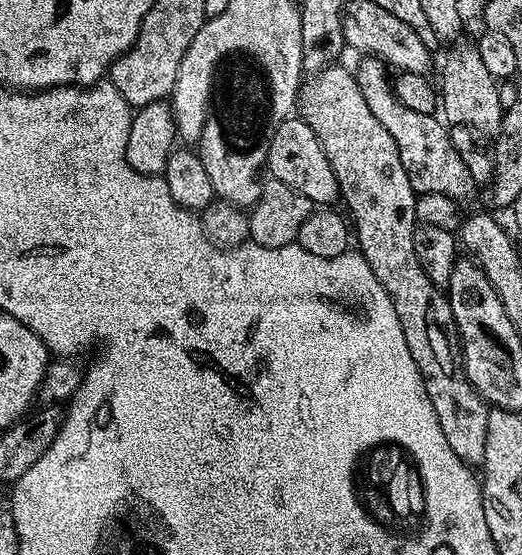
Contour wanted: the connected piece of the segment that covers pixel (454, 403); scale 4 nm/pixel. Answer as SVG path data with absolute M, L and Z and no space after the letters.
M333 64L303 79L298 99L299 117L310 124L310 128L314 128L314 136L318 136L322 152L326 152L326 160L330 160L330 168L334 168L334 176L340 185L340 198L348 205L347 213L354 227L358 253L366 260L366 264L370 264L374 276L378 276L378 284L386 288L394 304L394 312L398 312L402 336L406 336L406 348L410 348L410 356L414 356L414 364L418 364L426 396L430 396L430 404L434 408L434 416L438 416L446 444L454 448L454 454L466 465L479 467L486 452L486 424L490 407L470 384L464 371L460 334L456 330L447 293L437 288L430 276L422 272L422 264L418 264L418 252L414 252L414 232L418 225L416 189L406 176L406 168L402 168L402 156L398 156L398 144L394 144L394 136L390 136L390 132L386 132L386 128L382 128L381 122L374 117L374 112L370 112L370 104L366 104L366 96L362 96L362 88L358 88L355 73L340 65Z

